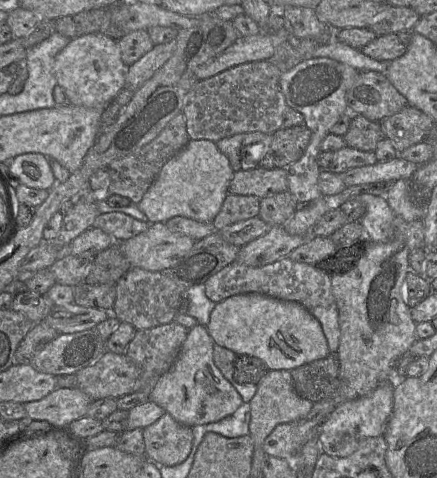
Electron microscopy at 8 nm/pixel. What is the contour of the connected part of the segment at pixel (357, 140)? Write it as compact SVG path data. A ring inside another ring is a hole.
M353 115L343 138L348 147L374 152L384 139L384 134L379 122L370 121L361 115Z

